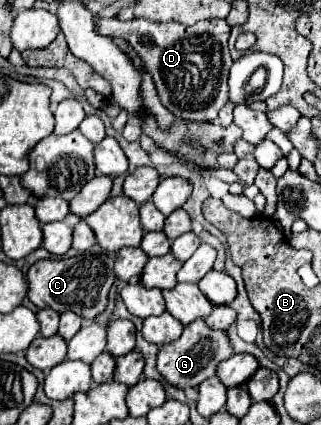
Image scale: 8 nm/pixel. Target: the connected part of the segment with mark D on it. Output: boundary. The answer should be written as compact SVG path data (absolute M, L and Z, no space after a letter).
M97 19L95 31L103 37L119 37L139 55L143 69L151 75L161 103L175 115L187 121L215 121L221 107L229 101L227 77L233 59L227 39L229 25L223 19L207 19L197 25L155 23L149 19Z

